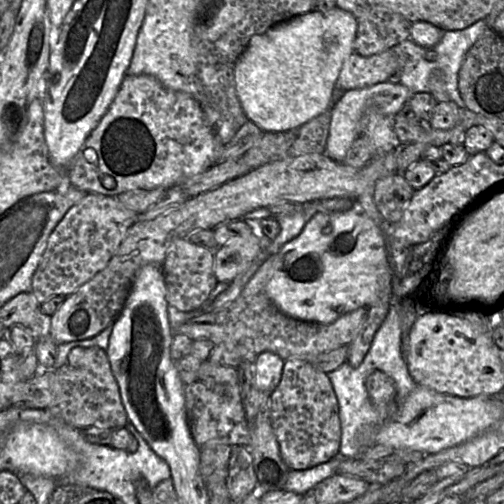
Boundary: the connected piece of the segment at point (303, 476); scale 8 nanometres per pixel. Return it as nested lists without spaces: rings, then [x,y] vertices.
[[[336,455],[327,462],[308,469],[291,469],[284,489],[303,496],[309,489],[314,488],[324,479],[338,473],[341,456]]]

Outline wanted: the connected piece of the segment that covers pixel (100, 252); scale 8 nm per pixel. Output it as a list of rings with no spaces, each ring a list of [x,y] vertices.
[[[87,193],[72,206],[49,236],[47,247],[33,277],[31,292],[41,305],[55,295],[69,296],[104,269],[115,254],[128,230],[137,222],[138,213],[126,208],[115,197]]]

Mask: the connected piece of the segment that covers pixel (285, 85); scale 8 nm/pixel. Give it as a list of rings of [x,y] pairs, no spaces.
[[[335,6],[327,12],[315,9],[295,16],[262,34],[254,35],[234,68],[236,93],[248,120],[263,132],[287,132],[330,108],[335,83],[343,64],[354,53],[357,29],[358,21],[355,16]]]

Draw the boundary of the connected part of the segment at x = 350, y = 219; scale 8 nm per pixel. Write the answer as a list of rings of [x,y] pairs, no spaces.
[[[348,210],[337,213],[320,212],[315,214],[296,238],[282,246],[278,252],[278,269],[266,285],[266,293],[279,310],[292,318],[311,323],[331,324],[342,315],[355,309],[374,305],[381,298],[381,292],[384,292],[386,288],[391,288],[391,271],[388,262],[385,233],[377,223],[362,212]]]

